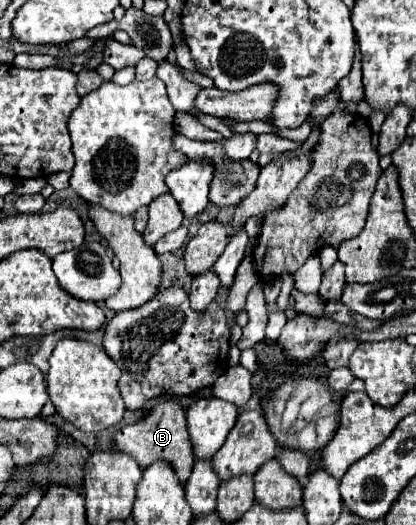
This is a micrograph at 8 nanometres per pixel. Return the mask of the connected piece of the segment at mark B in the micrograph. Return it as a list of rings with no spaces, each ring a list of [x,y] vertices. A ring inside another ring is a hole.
[[[165,398],[161,400],[155,410],[151,410],[151,414],[131,426],[123,426],[113,434],[113,444],[115,450],[121,450],[129,456],[133,456],[133,460],[139,464],[141,470],[149,468],[149,464],[163,460],[167,462],[181,484],[185,484],[189,480],[189,474],[193,470],[195,458],[193,458],[193,448],[189,442],[189,434],[187,434],[187,420],[185,420],[185,410],[181,408],[181,404],[173,398]]]

